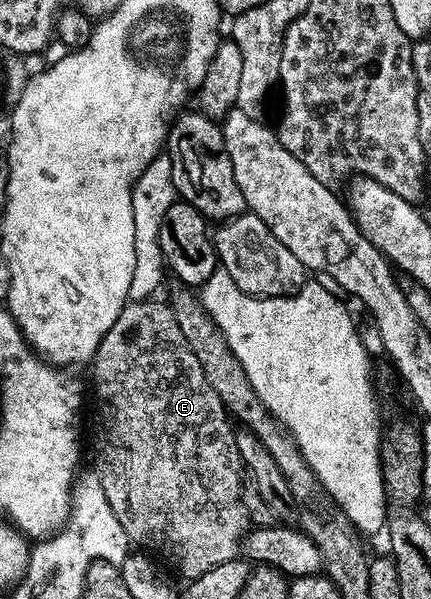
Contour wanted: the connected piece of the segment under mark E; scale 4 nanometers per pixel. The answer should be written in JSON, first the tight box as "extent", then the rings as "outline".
{"extent":[90,300,250,579],"outline":[[[129,300],[118,315],[118,319],[114,319],[114,327],[106,331],[95,357],[90,362],[92,385],[96,388],[97,399],[100,400],[100,446],[96,449],[94,472],[102,483],[102,491],[106,491],[106,503],[110,503],[110,511],[114,511],[118,523],[122,523],[122,531],[126,531],[129,542],[141,550],[151,551],[157,558],[165,557],[166,560],[173,561],[184,579],[191,579],[206,575],[206,571],[214,571],[214,567],[227,561],[235,561],[241,556],[242,542],[250,529],[244,506],[246,470],[244,460],[238,455],[236,429],[230,420],[228,410],[224,408],[222,399],[218,399],[218,391],[214,391],[214,387],[206,383],[202,363],[198,363],[198,355],[190,351],[190,343],[186,343],[186,335],[182,335],[182,327],[178,327],[178,319],[174,319],[171,304],[164,302],[163,305],[156,300]]]}

